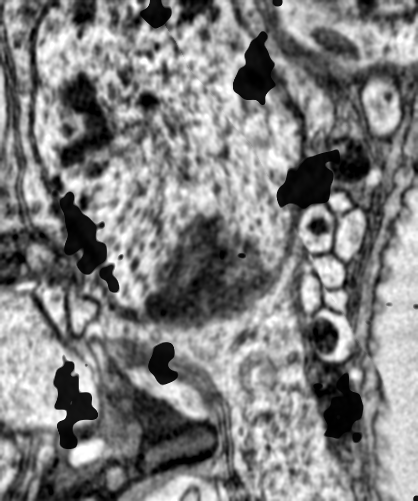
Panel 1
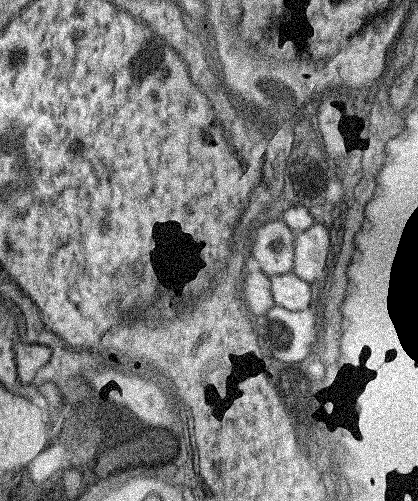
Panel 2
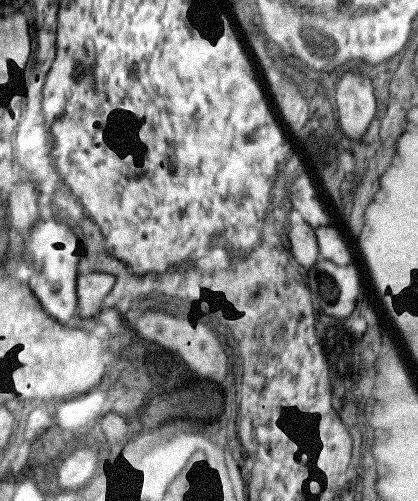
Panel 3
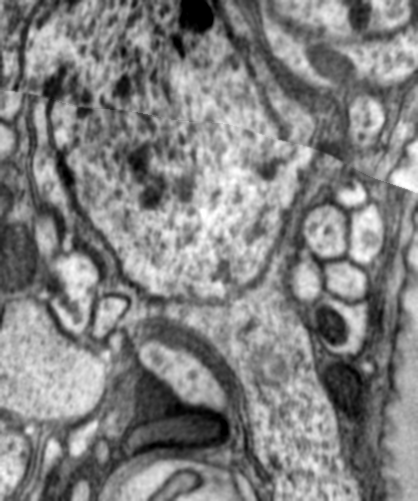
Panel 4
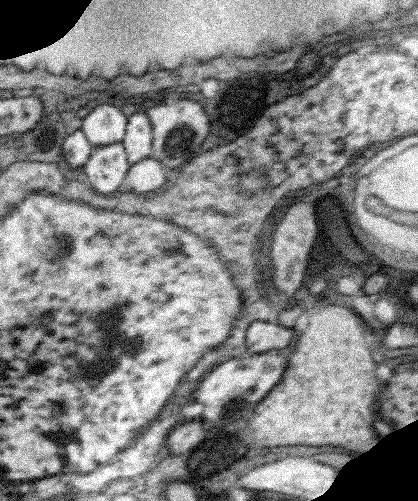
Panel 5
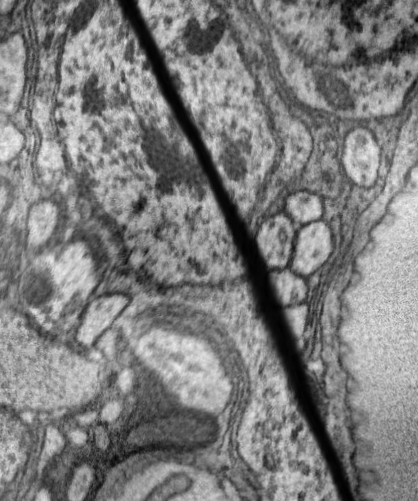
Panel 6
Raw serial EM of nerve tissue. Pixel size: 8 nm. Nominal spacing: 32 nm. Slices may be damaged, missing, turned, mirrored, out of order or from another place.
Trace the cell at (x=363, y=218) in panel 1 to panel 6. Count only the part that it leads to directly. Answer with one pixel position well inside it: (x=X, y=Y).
(x=313, y=245)

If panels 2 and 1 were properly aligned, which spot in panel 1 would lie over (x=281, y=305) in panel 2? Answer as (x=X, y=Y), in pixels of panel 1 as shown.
(x=328, y=305)

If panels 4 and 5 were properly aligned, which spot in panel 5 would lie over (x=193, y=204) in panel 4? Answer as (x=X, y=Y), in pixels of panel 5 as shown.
(x=121, y=303)

